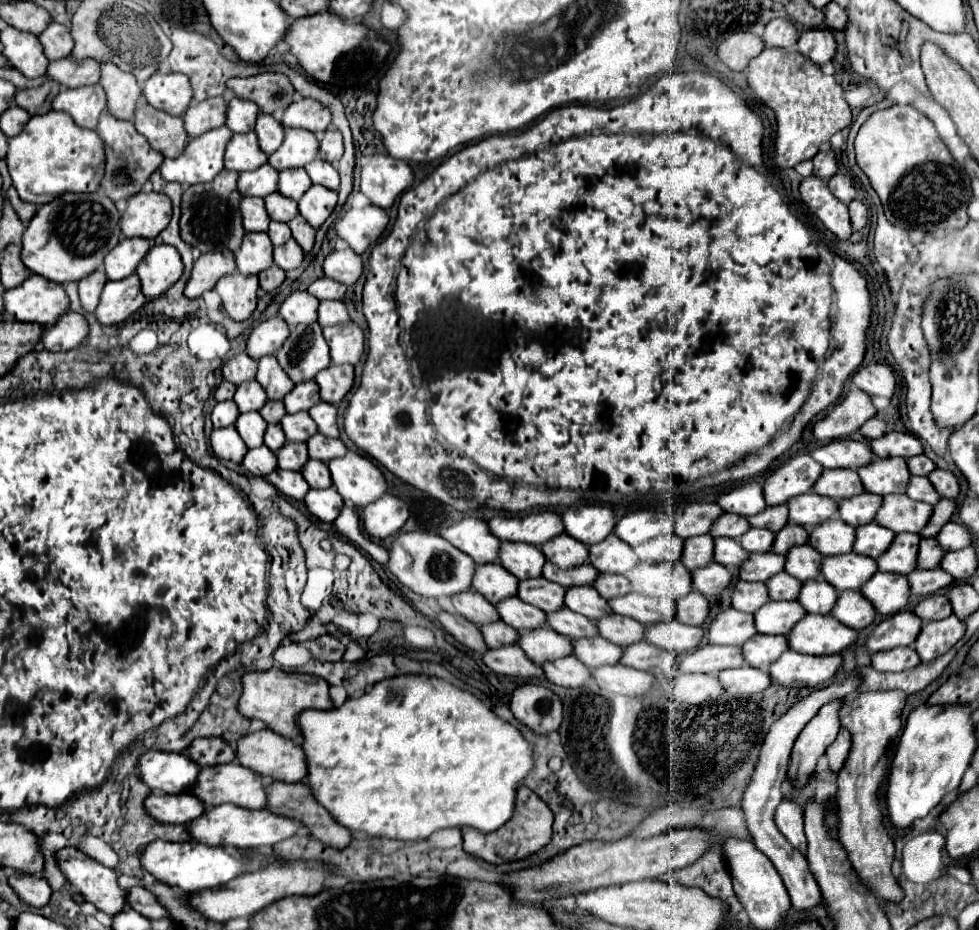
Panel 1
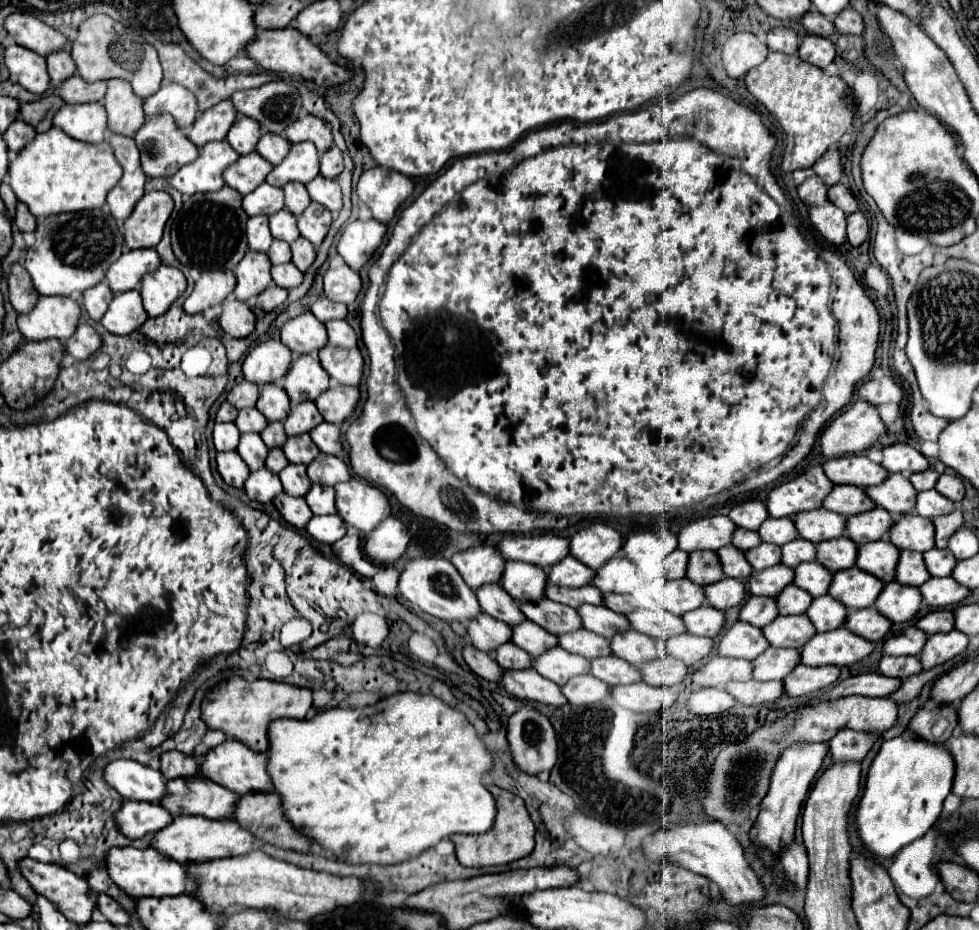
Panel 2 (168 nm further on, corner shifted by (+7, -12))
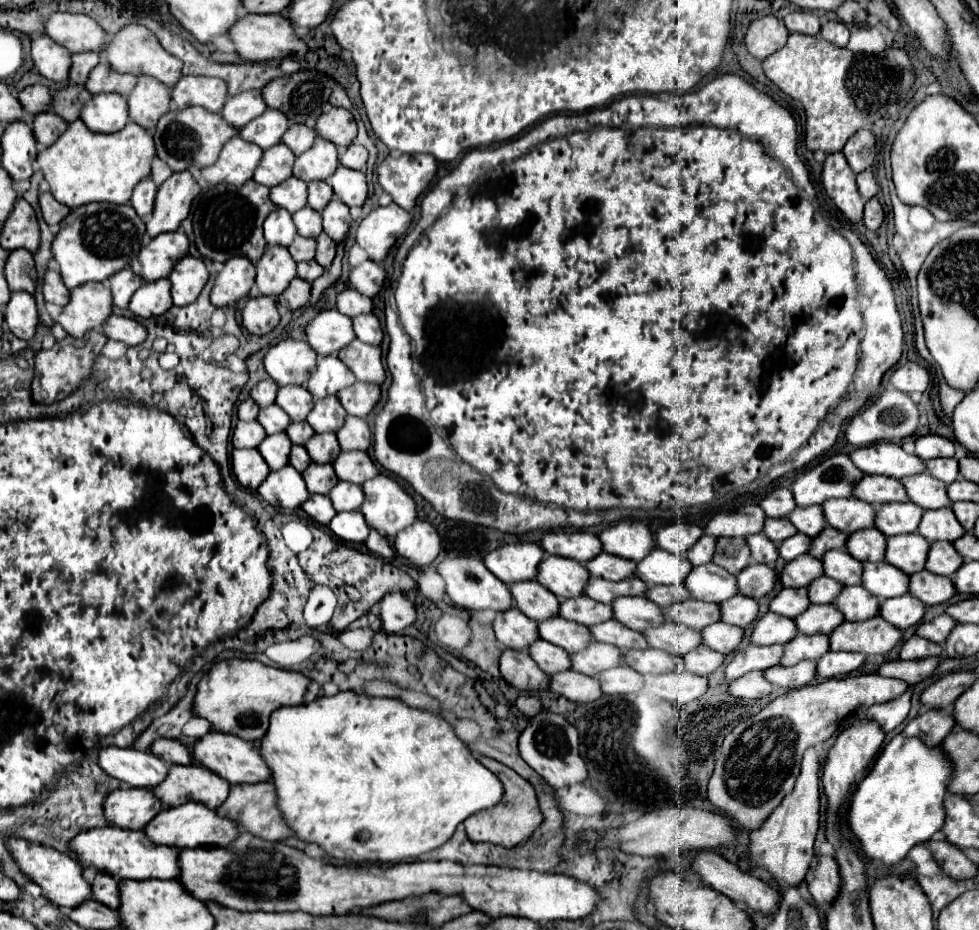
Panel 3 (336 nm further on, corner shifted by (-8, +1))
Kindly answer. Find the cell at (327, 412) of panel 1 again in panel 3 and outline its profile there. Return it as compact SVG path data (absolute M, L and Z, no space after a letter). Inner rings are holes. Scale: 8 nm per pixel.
M346 416L344 426L336 430L336 436L342 450L368 450L372 440L368 422L356 416Z

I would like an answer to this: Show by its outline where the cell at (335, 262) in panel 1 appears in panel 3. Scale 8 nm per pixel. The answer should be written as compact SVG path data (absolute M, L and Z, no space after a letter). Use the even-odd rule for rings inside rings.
M366 260L360 266L350 268L350 274L348 274L348 282L358 292L362 292L364 296L370 296L370 298L380 292L382 284L384 284L384 278L386 278L384 268L376 262L372 262L372 260Z

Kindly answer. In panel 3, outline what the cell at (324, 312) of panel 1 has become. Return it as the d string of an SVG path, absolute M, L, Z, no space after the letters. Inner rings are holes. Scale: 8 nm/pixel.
M374 314L354 316L352 324L354 324L354 332L356 332L358 340L368 342L368 344L380 344L382 342L384 334L382 334L380 322L378 322L378 318Z

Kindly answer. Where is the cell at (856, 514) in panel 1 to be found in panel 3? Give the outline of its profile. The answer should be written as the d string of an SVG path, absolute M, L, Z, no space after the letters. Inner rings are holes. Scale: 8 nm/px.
M912 502L880 504L876 508L876 522L874 522L874 526L884 536L910 534L910 532L916 532L922 512L924 510L920 506L916 506L916 504L912 504Z

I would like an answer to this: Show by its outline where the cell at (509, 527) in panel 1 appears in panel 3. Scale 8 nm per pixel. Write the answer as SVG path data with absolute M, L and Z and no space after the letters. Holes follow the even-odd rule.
M548 530L540 538L540 546L548 554L572 558L578 562L590 560L596 552L602 552L600 540L590 532L564 532L564 530Z

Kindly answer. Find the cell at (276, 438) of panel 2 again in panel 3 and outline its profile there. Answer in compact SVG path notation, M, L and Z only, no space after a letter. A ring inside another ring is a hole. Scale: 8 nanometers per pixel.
M290 422L290 426L286 428L286 434L292 440L292 444L304 446L308 442L308 436L314 434L314 430L306 422Z

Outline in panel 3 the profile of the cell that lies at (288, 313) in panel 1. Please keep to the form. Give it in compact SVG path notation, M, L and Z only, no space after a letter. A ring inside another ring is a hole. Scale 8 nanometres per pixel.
M334 308L322 310L316 314L316 318L306 326L308 344L320 354L338 352L340 348L348 346L354 340L352 332L352 320Z

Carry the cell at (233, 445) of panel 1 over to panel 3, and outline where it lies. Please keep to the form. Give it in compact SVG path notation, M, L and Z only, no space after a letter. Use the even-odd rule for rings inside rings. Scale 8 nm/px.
M238 448L232 452L232 470L238 482L248 488L256 490L260 482L268 476L270 468L264 464L264 458L258 454L256 448Z

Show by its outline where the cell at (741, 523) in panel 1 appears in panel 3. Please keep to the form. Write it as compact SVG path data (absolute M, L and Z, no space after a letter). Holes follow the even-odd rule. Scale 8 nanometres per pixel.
M782 518L782 520L766 520L764 522L764 534L772 540L772 542L776 542L776 544L780 544L782 540L786 540L788 536L794 536L798 530L786 520L786 518Z

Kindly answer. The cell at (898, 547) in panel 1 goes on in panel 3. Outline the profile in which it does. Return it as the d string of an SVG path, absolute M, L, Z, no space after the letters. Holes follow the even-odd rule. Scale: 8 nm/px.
M932 542L926 560L926 570L942 576L952 576L962 562L962 556L956 554L950 542Z

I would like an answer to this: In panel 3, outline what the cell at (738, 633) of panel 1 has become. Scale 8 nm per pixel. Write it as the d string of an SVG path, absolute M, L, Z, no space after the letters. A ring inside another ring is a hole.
M766 612L762 618L754 622L750 642L756 646L772 646L772 644L786 644L796 636L796 626L790 618L778 616L774 612Z

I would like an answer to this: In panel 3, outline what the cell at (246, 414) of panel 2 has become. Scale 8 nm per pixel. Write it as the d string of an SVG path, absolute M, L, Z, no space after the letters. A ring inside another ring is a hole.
M276 404L266 406L266 408L260 408L260 412L258 412L258 422L264 426L266 434L284 432L284 428L290 424L286 412L280 412L280 408L278 408Z

